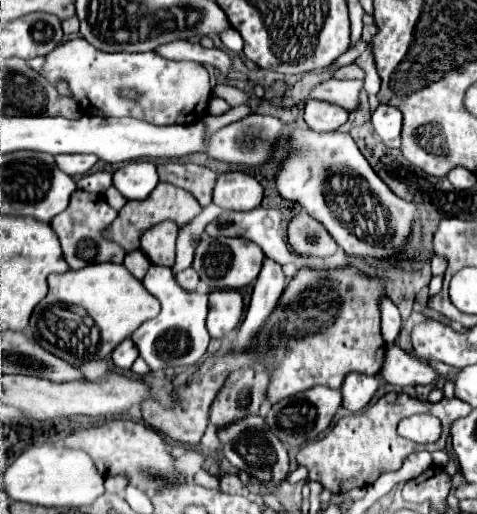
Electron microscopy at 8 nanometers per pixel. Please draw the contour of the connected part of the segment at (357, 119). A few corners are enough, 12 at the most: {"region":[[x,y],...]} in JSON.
{"region":[[360,92],[358,108],[350,113],[347,123],[338,131],[370,121],[368,95]]}

